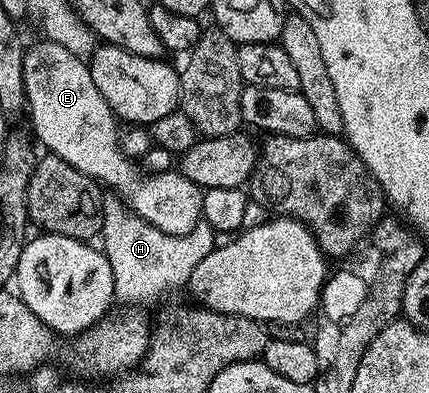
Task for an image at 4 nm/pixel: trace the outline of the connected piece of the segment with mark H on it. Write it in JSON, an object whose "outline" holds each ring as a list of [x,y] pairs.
{"outline":[[[114,194],[104,195],[102,216],[101,248],[113,273],[115,297],[127,306],[147,302],[181,286],[186,287],[198,263],[217,244],[217,234],[207,221],[201,220],[185,236],[167,235],[141,219]]]}

